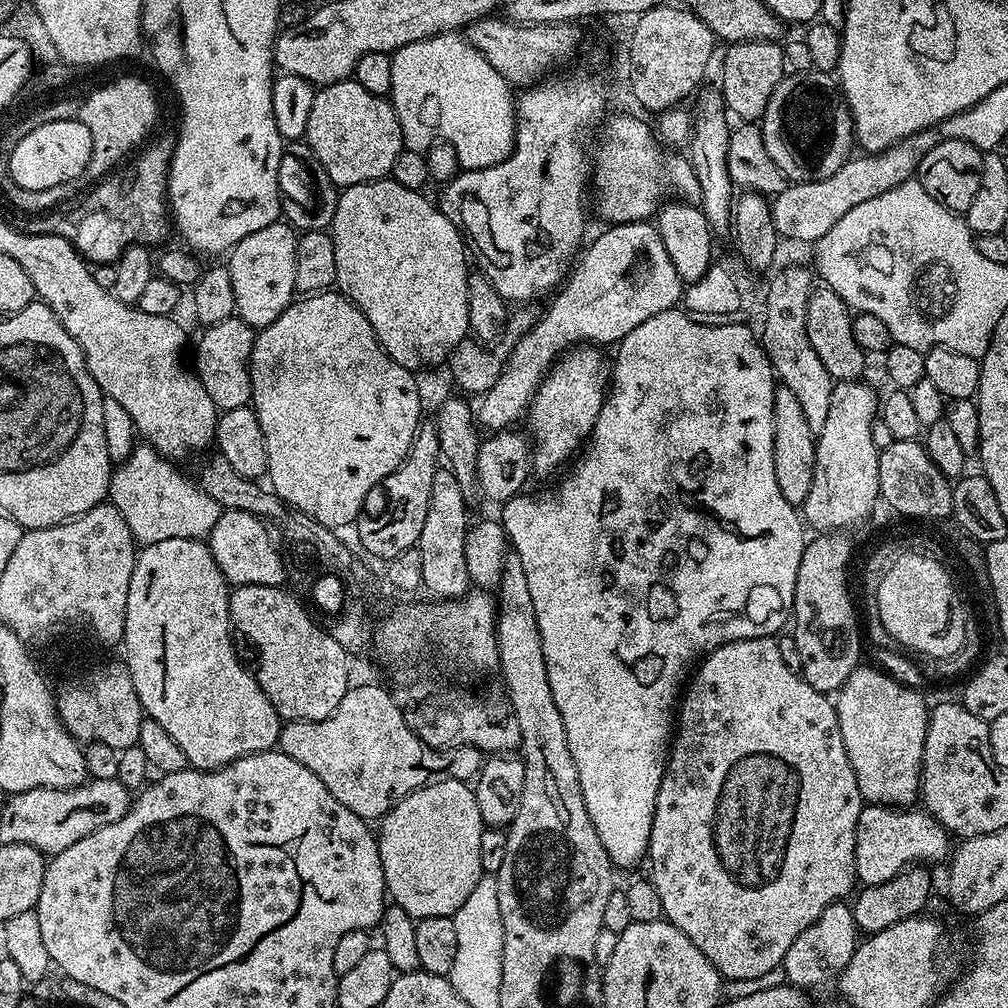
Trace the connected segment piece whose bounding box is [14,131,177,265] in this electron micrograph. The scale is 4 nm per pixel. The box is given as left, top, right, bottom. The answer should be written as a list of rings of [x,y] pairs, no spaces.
[[[159,132],[128,162],[133,164],[125,163],[119,169],[120,176],[112,174],[99,181],[89,191],[93,192],[85,198],[84,205],[73,210],[72,216],[36,214],[31,218],[15,221],[15,228],[19,232],[29,232],[35,236],[64,236],[76,247],[81,257],[93,265],[111,264],[119,260],[121,254],[132,244],[153,246],[152,244],[162,243],[168,236],[168,228],[170,232],[168,163],[176,149],[177,133]]]

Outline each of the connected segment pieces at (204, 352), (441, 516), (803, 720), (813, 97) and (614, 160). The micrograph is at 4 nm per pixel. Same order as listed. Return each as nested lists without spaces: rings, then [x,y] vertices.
[[[235,314],[226,318],[226,322],[207,325],[201,332],[204,333],[196,344],[194,371],[202,386],[206,386],[210,402],[214,402],[220,412],[245,407],[252,399],[250,354],[256,341],[256,332]]]
[[[447,466],[436,469],[434,486],[430,489],[430,510],[426,510],[426,523],[422,526],[420,543],[422,554],[423,587],[429,588],[433,597],[442,600],[454,600],[457,596],[469,591],[470,581],[466,570],[466,534],[470,527],[468,520],[470,505],[462,498],[462,486],[458,486],[458,478]]]
[[[759,636],[723,644],[707,653],[691,673],[686,691],[678,704],[678,727],[666,757],[664,777],[658,786],[646,857],[647,863],[652,863],[651,882],[658,890],[658,898],[662,898],[663,919],[678,926],[678,930],[682,930],[682,934],[686,934],[686,938],[690,938],[690,942],[694,942],[694,946],[698,946],[698,950],[710,958],[712,965],[728,982],[761,977],[781,967],[786,950],[790,950],[794,938],[798,938],[806,926],[813,924],[818,914],[826,910],[826,906],[843,901],[844,895],[848,891],[851,893],[858,884],[854,842],[858,814],[866,801],[858,790],[858,780],[854,778],[850,758],[846,758],[842,730],[838,730],[836,705],[825,693],[816,692],[814,686],[810,686],[810,682],[806,682],[793,665],[792,669],[784,661],[784,652],[776,642],[773,637]]]
[[[815,70],[785,75],[780,85],[774,90],[774,94],[770,94],[770,102],[759,121],[762,142],[766,144],[766,151],[769,152],[770,158],[774,158],[774,166],[782,170],[782,174],[789,182],[805,184],[811,180],[830,178],[830,174],[834,174],[834,170],[838,170],[853,155],[852,116],[848,112],[848,105],[838,95],[833,81],[831,84],[828,80],[831,80],[829,73]]]
[[[612,116],[603,121],[598,132],[600,145],[594,148],[594,196],[596,212],[609,225],[651,221],[661,204],[702,202],[702,186],[694,175],[687,155],[669,150],[658,139],[653,125],[636,116]]]

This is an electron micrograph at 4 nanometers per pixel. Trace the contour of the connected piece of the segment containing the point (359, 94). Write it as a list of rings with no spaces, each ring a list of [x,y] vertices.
[[[354,78],[323,85],[317,91],[304,136],[308,149],[315,154],[318,162],[322,162],[322,170],[326,170],[326,174],[340,190],[371,180],[385,179],[392,171],[394,158],[398,158],[398,154],[405,149],[402,126],[398,122],[398,114],[392,109],[391,99],[370,94],[370,90],[358,86]]]

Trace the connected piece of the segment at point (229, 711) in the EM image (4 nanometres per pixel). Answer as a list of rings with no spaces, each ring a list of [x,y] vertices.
[[[166,538],[166,542],[154,542],[145,544],[136,553],[136,565],[134,574],[130,574],[130,594],[126,594],[126,626],[124,627],[124,648],[123,663],[128,669],[130,678],[134,682],[134,690],[140,699],[141,709],[146,713],[147,719],[158,722],[174,742],[182,749],[182,754],[186,754],[189,765],[201,770],[211,770],[214,768],[225,768],[230,762],[234,762],[243,756],[249,756],[255,752],[271,752],[280,743],[280,730],[282,721],[280,715],[274,710],[270,698],[262,690],[262,686],[257,682],[255,675],[251,671],[240,665],[240,660],[236,657],[236,648],[232,645],[234,629],[230,618],[230,585],[228,579],[218,570],[218,562],[214,562],[214,554],[209,550],[207,543],[203,539],[191,540],[190,538]]]

